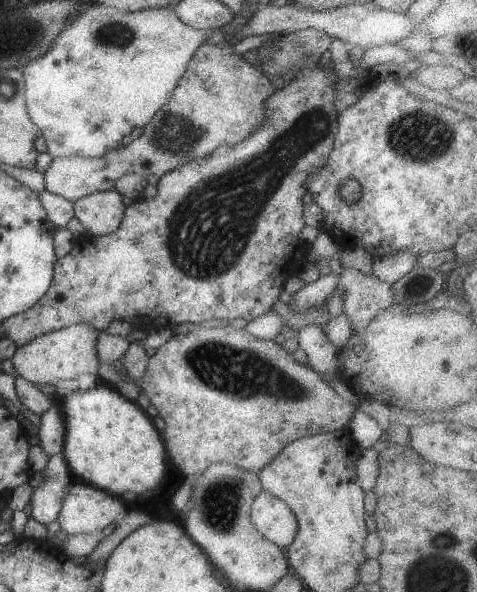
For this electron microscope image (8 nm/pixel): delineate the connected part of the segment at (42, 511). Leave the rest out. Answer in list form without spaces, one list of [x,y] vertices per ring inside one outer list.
[[[62,452],[51,454],[41,473],[45,474],[45,478],[41,480],[41,484],[33,483],[32,494],[29,498],[30,518],[45,526],[57,519],[61,500],[65,496],[65,486],[73,478],[68,471]]]

